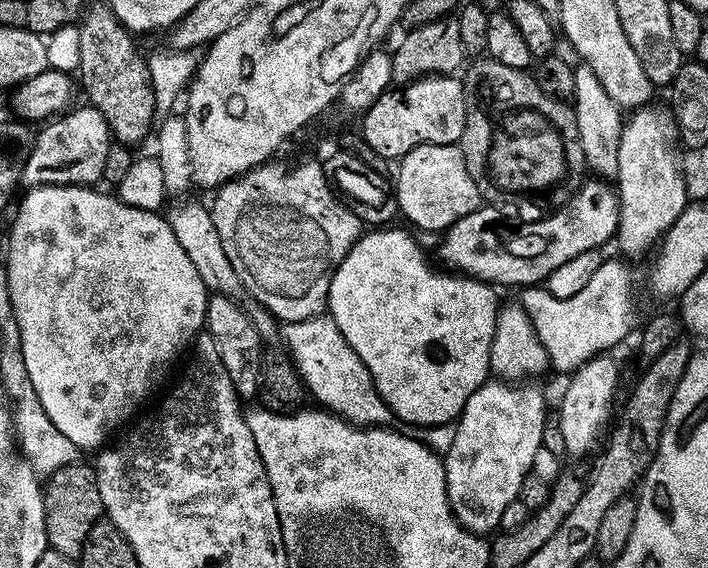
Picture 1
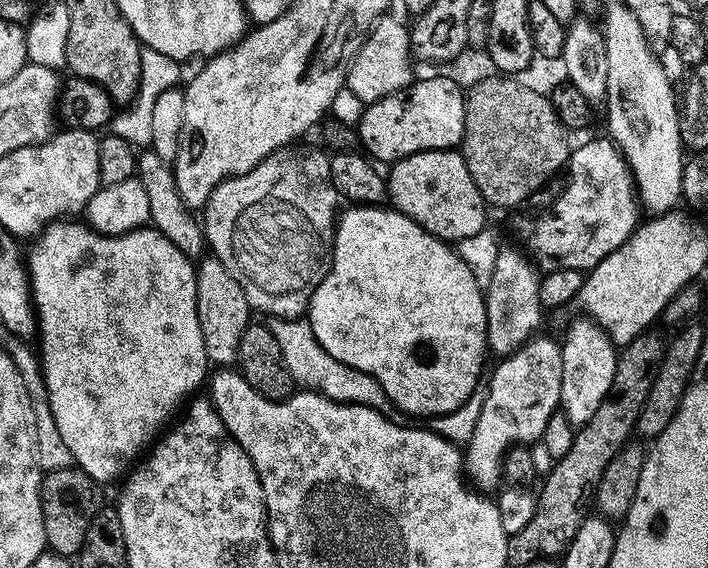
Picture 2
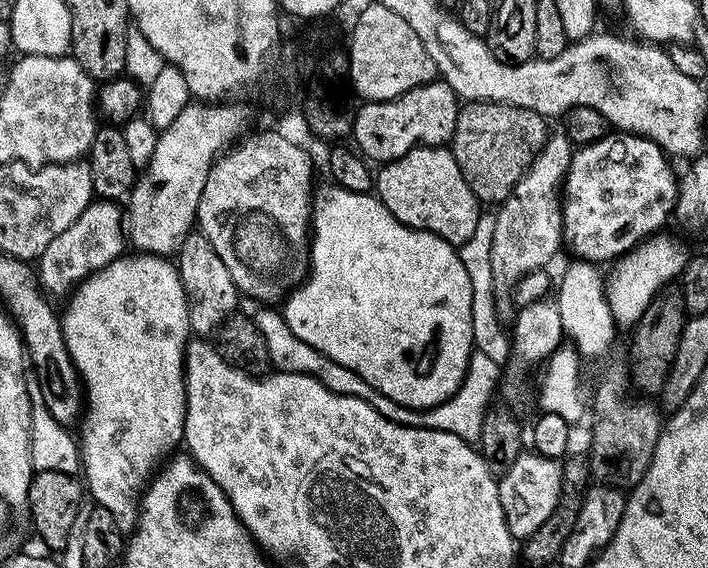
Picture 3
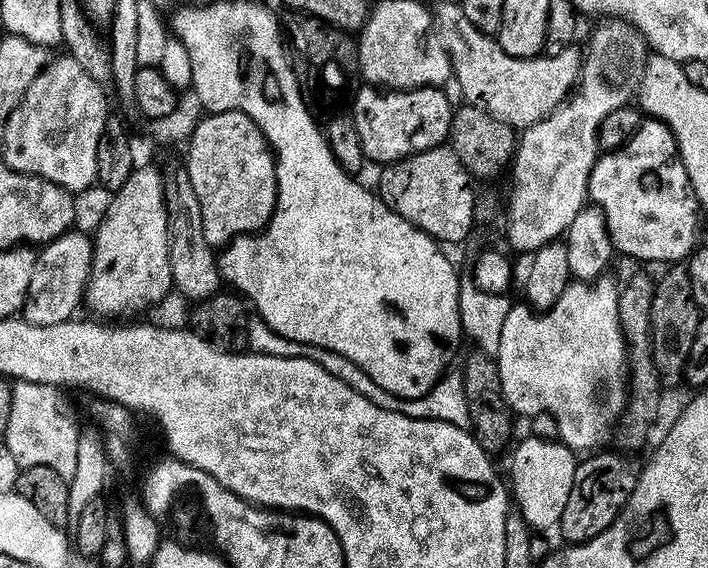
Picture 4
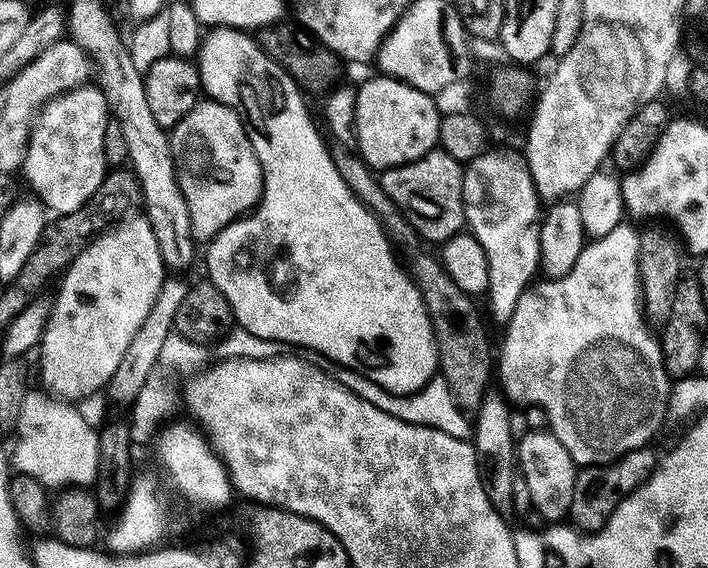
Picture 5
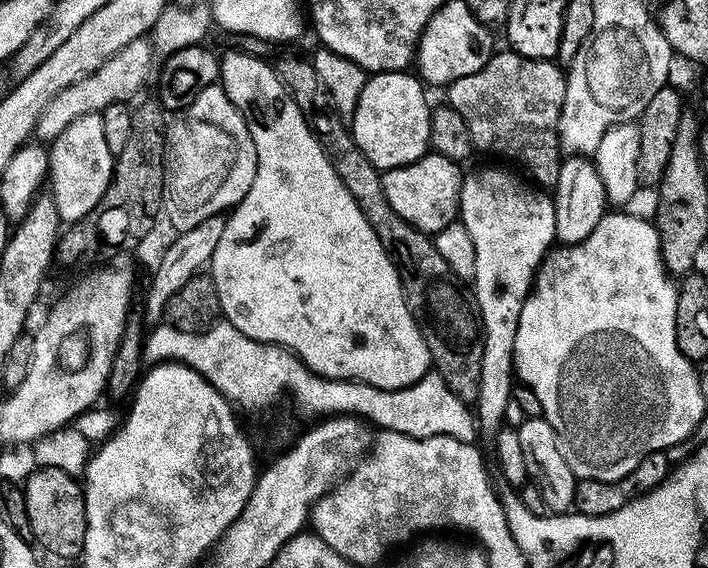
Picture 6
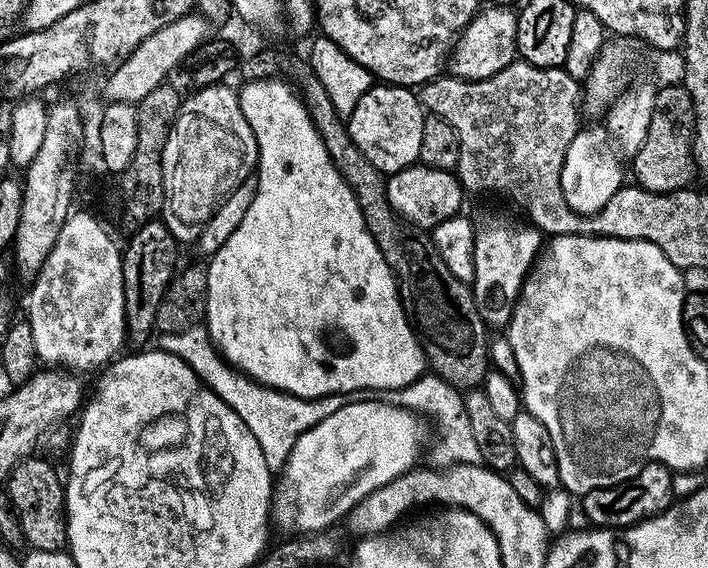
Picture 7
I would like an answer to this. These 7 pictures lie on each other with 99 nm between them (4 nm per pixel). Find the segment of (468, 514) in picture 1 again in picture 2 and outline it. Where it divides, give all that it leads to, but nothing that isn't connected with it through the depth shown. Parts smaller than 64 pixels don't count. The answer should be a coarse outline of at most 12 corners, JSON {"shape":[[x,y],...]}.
{"shape":[[533,336],[497,364],[462,452],[501,487],[505,456],[541,439],[562,394],[560,344]]}

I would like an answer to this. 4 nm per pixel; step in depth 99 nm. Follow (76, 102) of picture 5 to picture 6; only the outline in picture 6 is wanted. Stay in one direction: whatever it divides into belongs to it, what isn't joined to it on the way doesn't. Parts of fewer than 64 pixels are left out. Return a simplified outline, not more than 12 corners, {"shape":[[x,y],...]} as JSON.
{"shape":[[99,112],[49,147],[48,186],[63,223],[101,201],[115,155]]}

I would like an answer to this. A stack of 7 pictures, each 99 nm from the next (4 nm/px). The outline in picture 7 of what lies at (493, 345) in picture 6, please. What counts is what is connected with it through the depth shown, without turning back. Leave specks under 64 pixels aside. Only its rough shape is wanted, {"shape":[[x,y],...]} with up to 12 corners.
{"shape":[[523,219],[476,228],[471,290],[500,330],[542,248]]}

